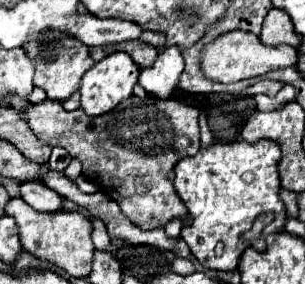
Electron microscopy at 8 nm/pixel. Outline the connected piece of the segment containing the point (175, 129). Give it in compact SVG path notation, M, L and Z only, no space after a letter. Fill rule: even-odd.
M131 95L129 99L121 101L113 111L109 111L107 115L99 115L99 117L85 115L85 111L83 111L81 107L75 109L75 111L65 111L59 101L51 101L51 99L47 99L45 103L33 105L33 107L27 111L27 115L25 115L25 119L27 119L31 131L37 135L39 141L47 143L49 147L59 145L59 147L67 149L71 157L77 157L77 159L83 163L83 175L85 175L89 181L95 181L95 183L99 185L99 189L101 189L103 193L107 193L113 201L117 201L117 203L121 205L121 211L123 211L135 225L139 225L139 227L143 227L143 229L163 227L163 225L165 225L169 219L173 219L173 217L187 219L187 215L185 215L185 205L181 203L177 191L173 191L173 163L177 163L177 159L181 159L181 157L185 157L185 155L195 155L195 153L197 153L197 149L199 149L199 125L197 125L197 117L199 117L199 111L197 111L195 107L185 105L185 103L177 101L177 99L159 99L159 97L153 97L153 95L147 95L147 97L135 97L135 95Z

